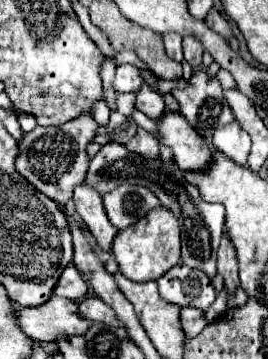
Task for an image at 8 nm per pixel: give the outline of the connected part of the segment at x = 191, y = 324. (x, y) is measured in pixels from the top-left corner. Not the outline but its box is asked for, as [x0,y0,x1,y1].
[181,308,207,338]

